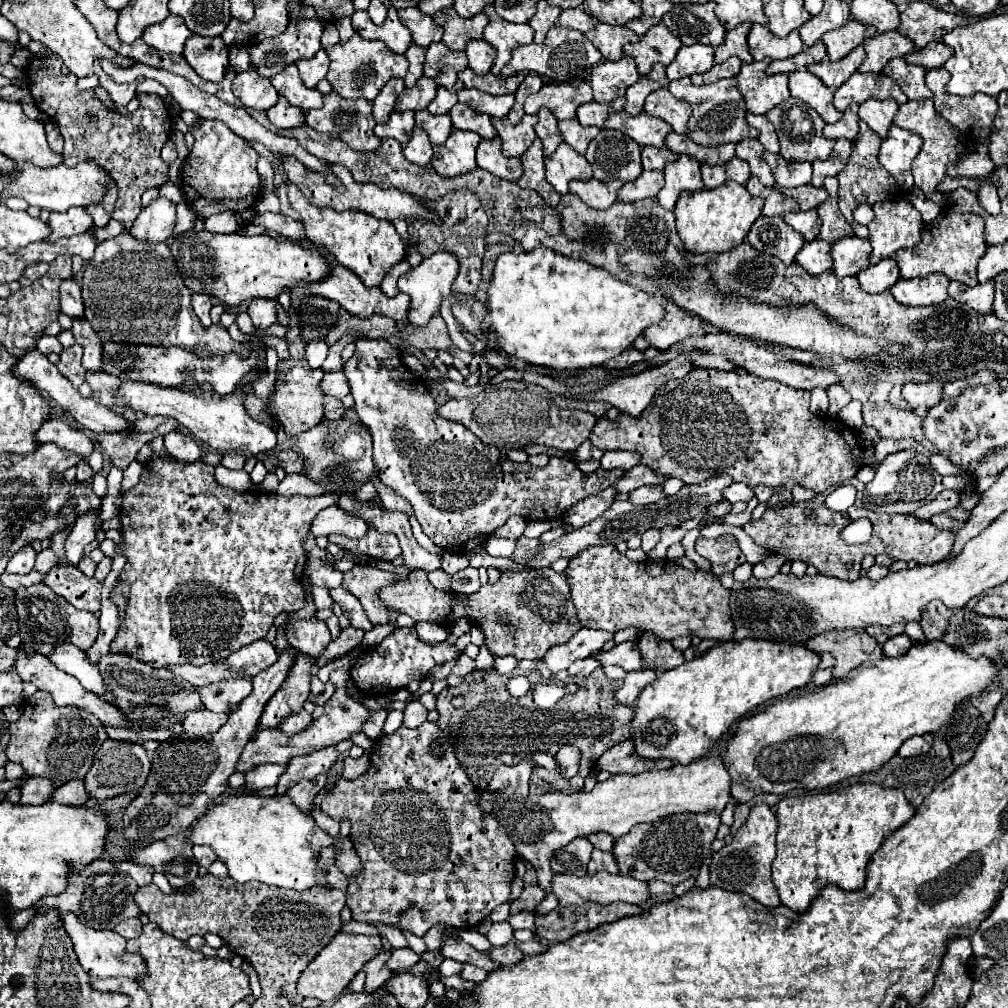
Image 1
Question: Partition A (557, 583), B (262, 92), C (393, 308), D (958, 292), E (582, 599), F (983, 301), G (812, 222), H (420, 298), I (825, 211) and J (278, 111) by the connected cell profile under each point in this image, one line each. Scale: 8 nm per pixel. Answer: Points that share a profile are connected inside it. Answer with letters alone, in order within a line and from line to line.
A
B
C
D F
E
G
H
I
J

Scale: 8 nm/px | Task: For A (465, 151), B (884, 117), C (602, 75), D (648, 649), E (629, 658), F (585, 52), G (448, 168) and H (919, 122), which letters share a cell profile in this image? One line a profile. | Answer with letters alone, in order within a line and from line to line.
A G
B
C
D
E
F
H

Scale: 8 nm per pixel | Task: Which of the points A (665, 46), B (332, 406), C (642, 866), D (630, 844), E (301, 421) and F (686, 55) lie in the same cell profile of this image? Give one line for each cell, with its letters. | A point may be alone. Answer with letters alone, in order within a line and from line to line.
A
B
C D
E
F

